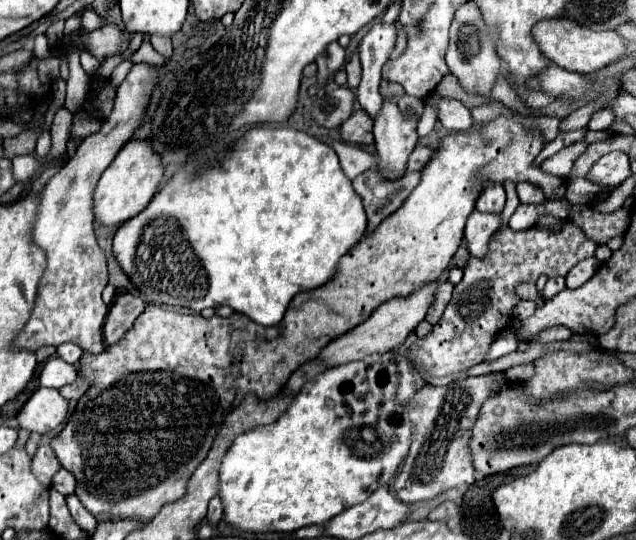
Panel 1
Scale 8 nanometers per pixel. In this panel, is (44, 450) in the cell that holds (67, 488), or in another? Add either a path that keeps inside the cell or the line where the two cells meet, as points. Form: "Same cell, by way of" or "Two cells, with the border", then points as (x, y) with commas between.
Two cells, with the border (50, 484), (52, 479), (55, 477), (55, 474), (57, 474), (57, 472), (62, 467)

